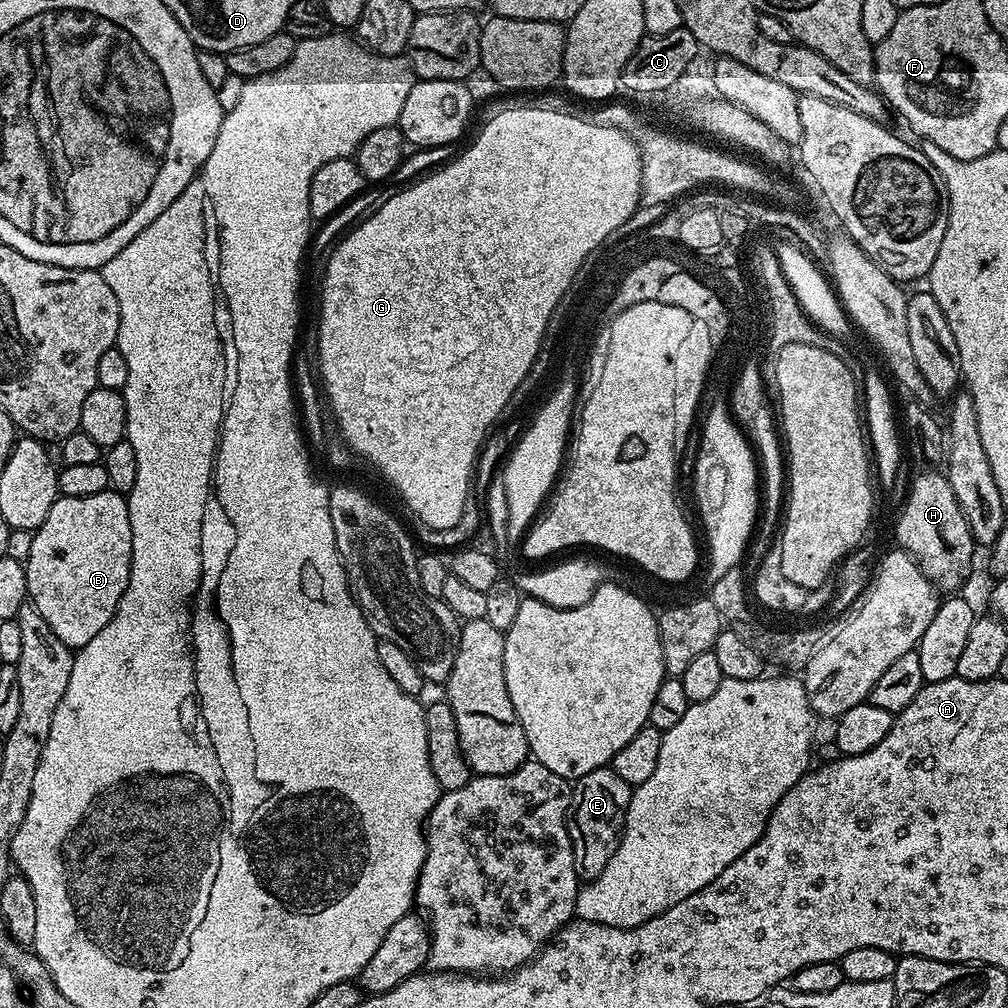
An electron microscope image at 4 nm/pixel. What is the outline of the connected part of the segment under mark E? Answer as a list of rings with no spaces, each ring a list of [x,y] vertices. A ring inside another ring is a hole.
[[[605,766],[598,770],[590,770],[590,774],[575,781],[571,789],[572,806],[568,814],[570,846],[579,875],[585,881],[591,882],[598,878],[598,874],[602,874],[614,850],[618,850],[620,836],[624,833],[624,819],[630,806],[633,785],[622,782],[622,778],[614,774],[611,766]]]

